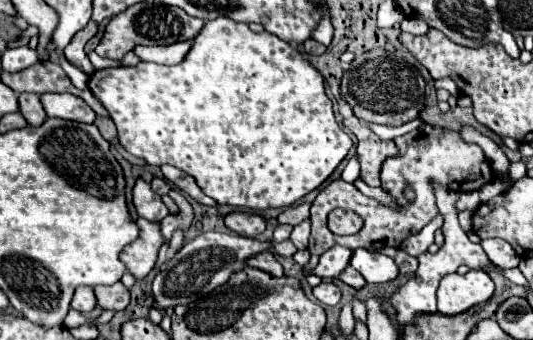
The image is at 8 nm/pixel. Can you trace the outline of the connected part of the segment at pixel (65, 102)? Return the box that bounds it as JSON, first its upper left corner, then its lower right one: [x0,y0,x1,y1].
[41,94,95,124]

